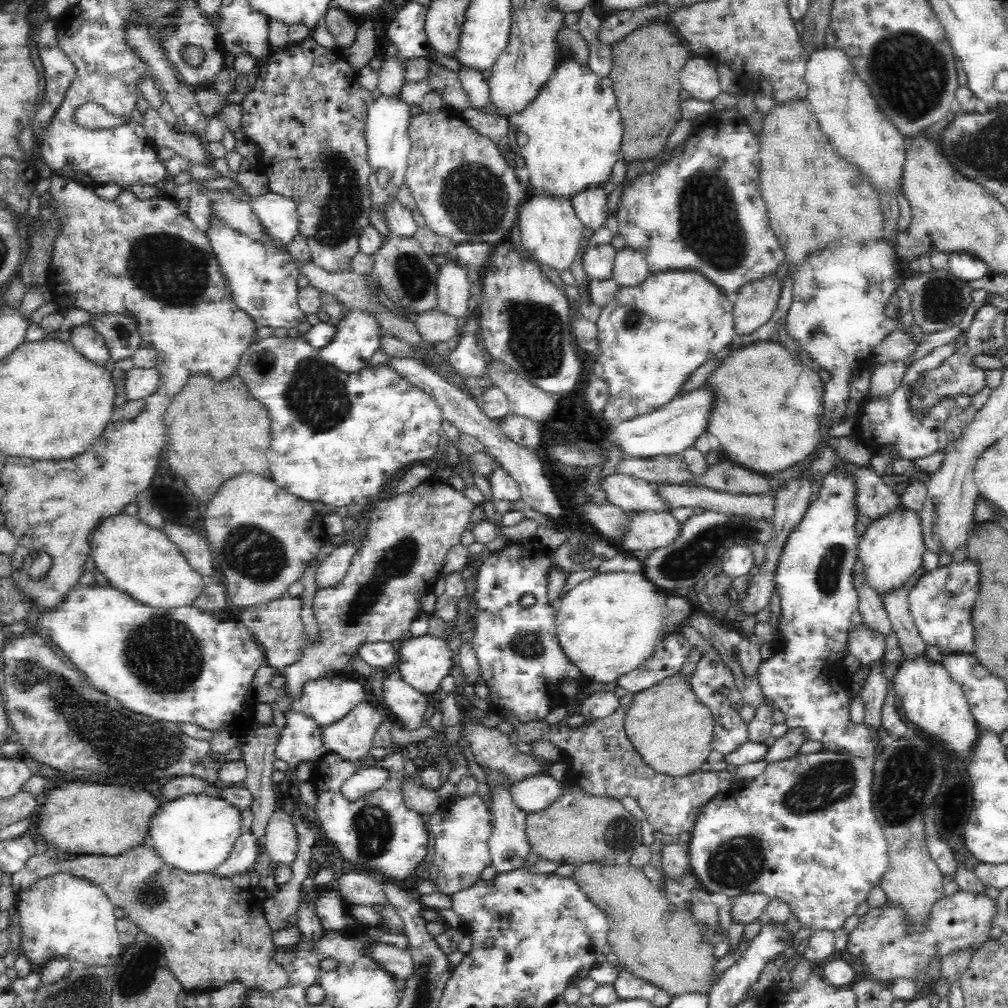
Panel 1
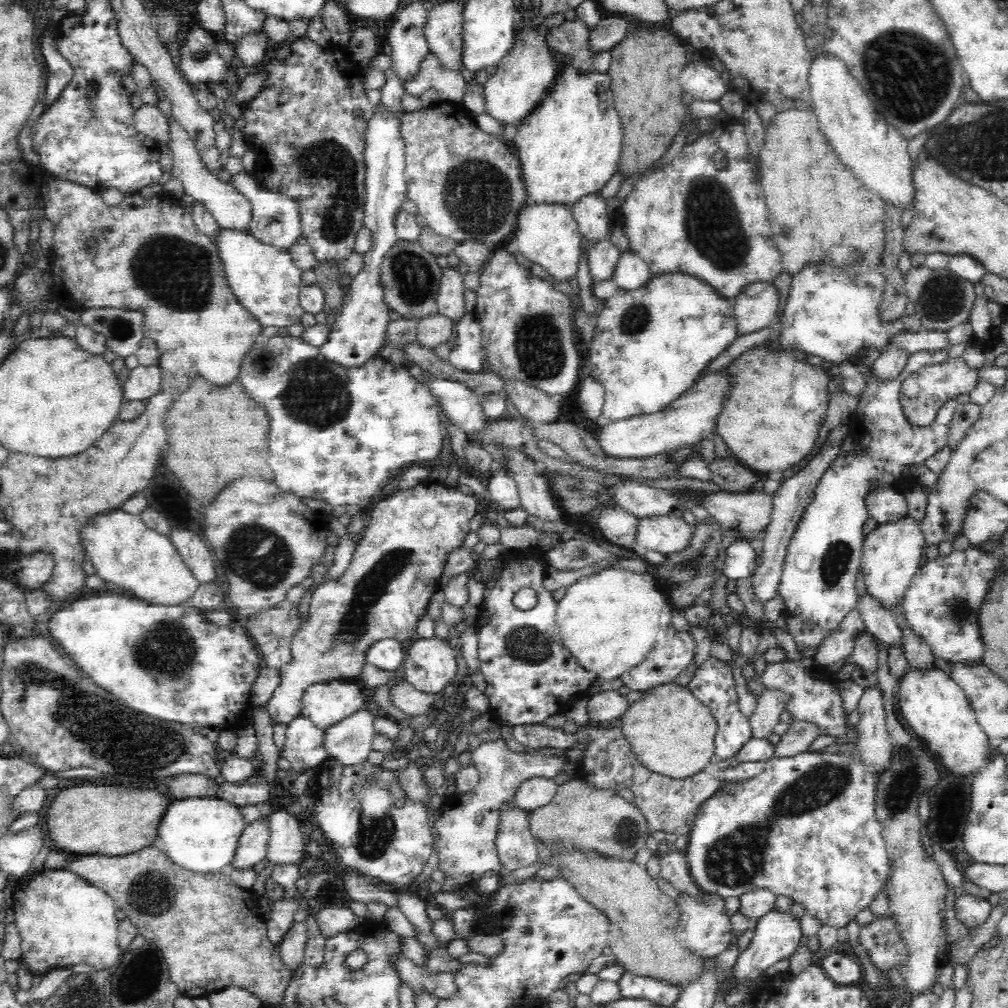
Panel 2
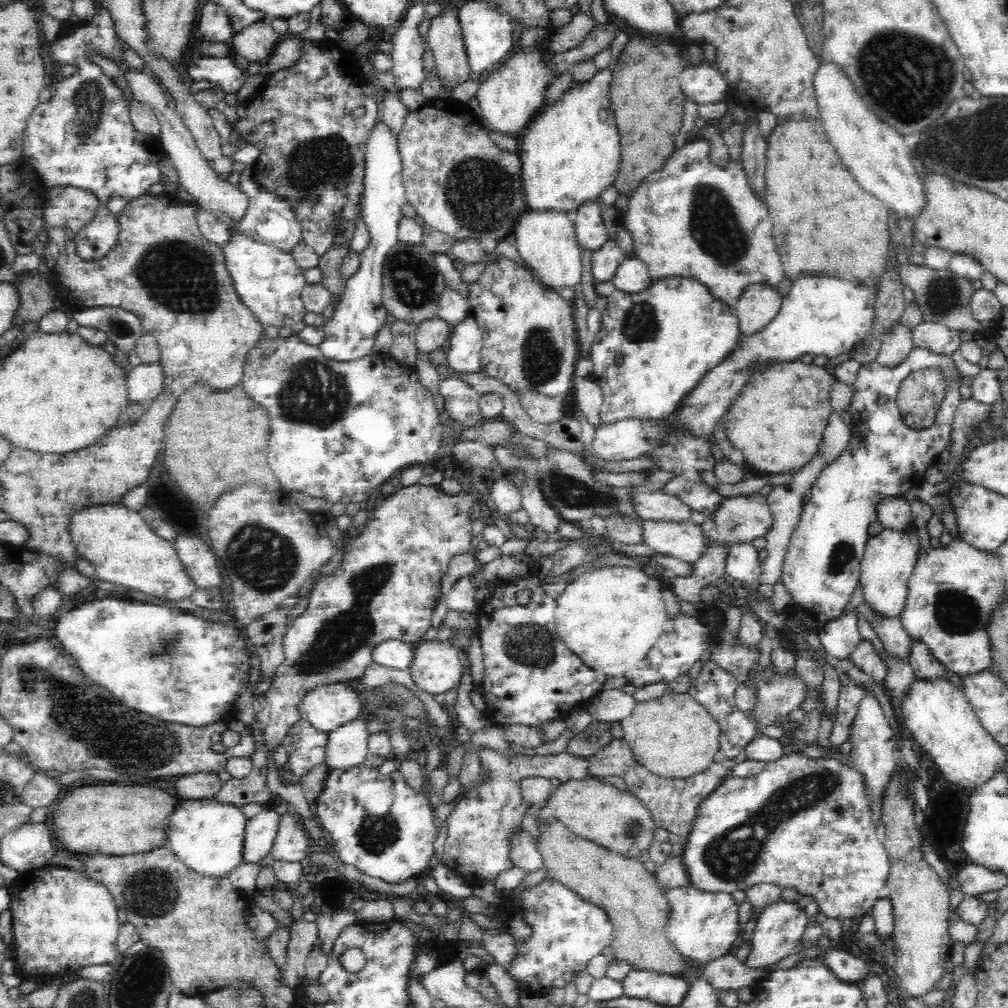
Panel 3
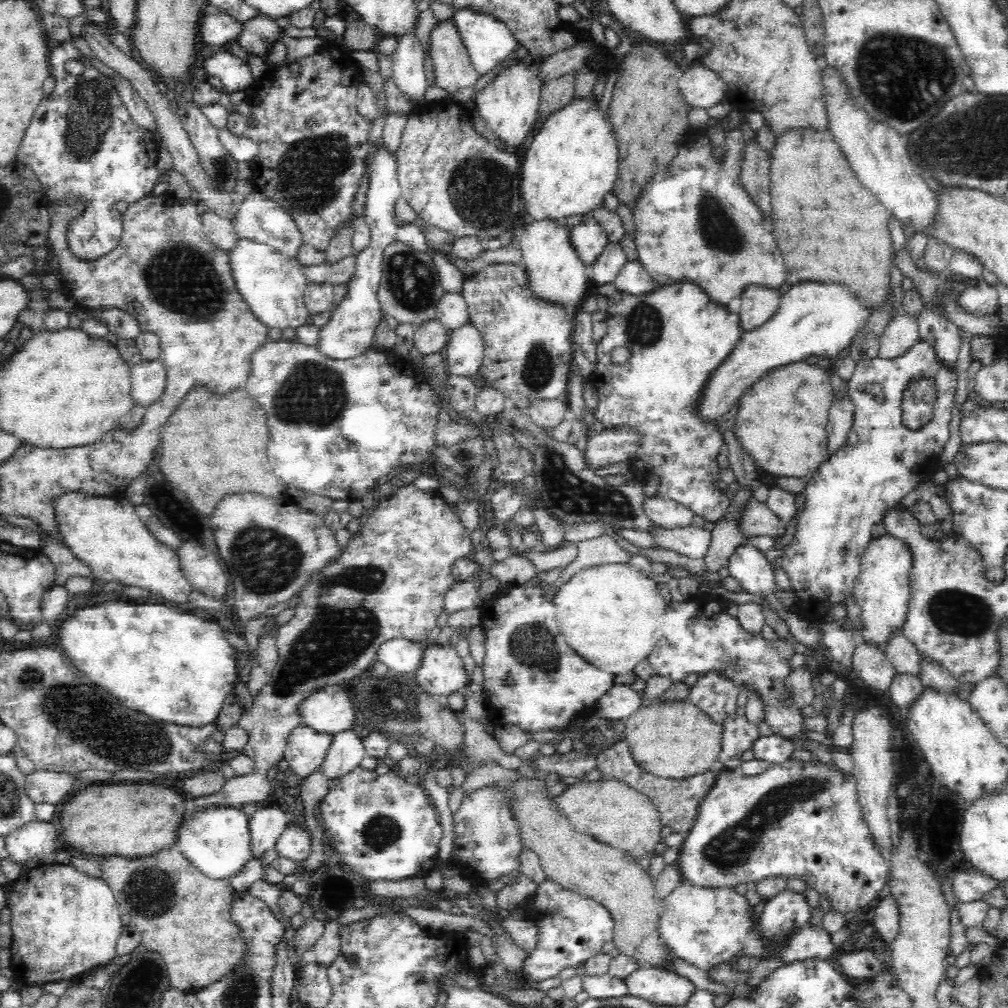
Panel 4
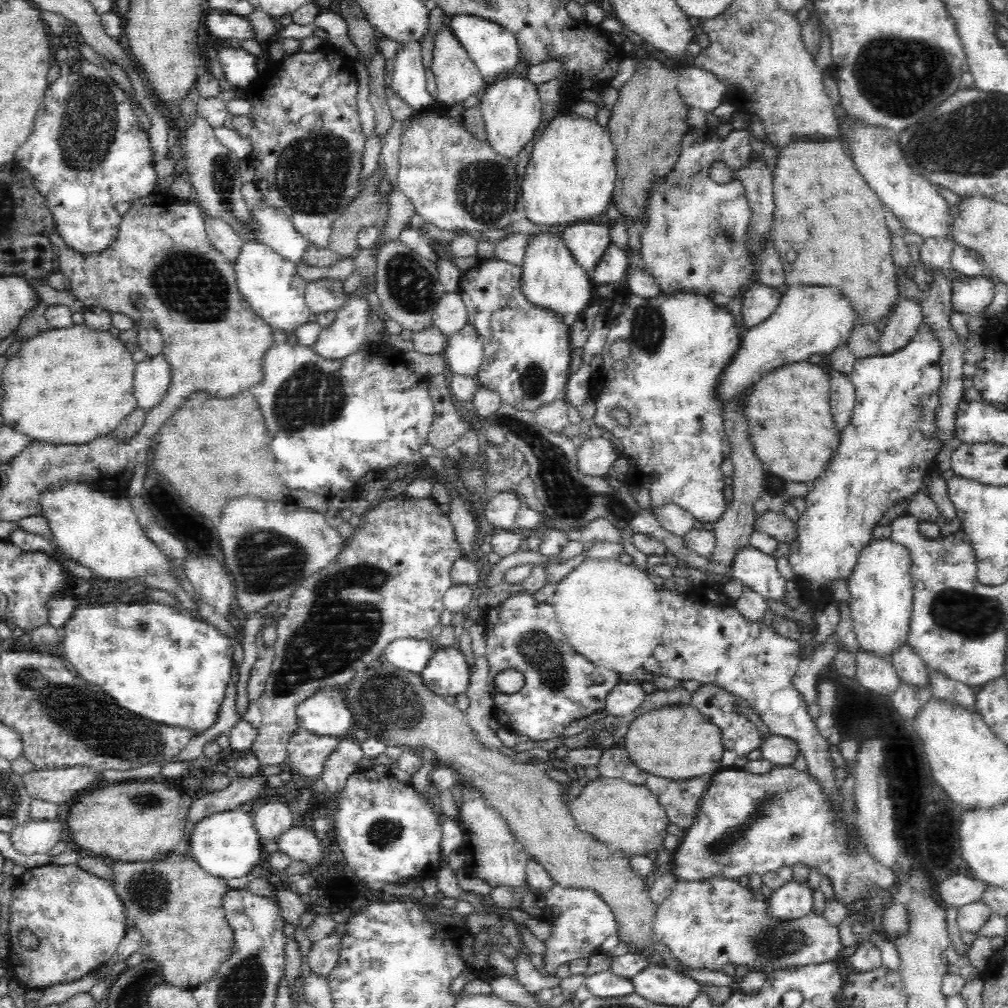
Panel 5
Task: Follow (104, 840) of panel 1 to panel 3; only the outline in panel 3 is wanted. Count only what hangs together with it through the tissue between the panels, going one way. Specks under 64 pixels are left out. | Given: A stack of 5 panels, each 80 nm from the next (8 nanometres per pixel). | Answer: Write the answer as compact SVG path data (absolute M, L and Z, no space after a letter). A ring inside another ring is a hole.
M86 786L64 796L54 811L52 825L57 841L68 852L88 856L124 856L150 853L167 846L169 823L182 800L164 792L162 788L120 786ZM146 790L146 792L126 792ZM146 798L146 800L144 800ZM128 802L128 804L126 804ZM136 848L136 850L132 850Z

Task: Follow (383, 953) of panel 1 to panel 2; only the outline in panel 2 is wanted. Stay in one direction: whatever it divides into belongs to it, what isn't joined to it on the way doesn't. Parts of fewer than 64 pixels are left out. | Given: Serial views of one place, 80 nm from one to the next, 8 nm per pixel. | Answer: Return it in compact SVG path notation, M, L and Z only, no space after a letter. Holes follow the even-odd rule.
M405 957L396 961L396 969L400 971L401 980L407 982L415 992L425 990L439 1001L450 1000L458 994L457 970L430 971Z

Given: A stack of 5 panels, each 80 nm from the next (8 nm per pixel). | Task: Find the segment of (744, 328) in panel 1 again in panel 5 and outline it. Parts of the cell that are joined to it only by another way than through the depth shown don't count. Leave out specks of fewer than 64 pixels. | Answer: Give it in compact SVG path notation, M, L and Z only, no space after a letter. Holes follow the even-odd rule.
M757 283L751 285L742 300L742 316L745 327L752 328L766 321L779 305L780 295L771 286Z

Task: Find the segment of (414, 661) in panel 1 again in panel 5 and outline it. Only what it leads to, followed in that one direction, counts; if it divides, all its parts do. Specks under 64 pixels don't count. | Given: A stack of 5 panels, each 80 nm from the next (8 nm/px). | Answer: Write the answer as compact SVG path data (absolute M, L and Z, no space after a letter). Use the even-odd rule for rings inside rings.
M436 648L421 675L425 685L440 696L456 696L466 692L471 669L459 648Z

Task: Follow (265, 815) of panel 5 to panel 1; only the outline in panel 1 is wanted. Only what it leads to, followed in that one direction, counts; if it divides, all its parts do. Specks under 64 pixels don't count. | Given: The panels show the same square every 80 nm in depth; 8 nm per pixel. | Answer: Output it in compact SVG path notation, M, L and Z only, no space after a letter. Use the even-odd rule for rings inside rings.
M244 832L231 851L229 858L215 871L218 876L232 878L236 874L249 872L257 864L256 860L261 856L261 845L252 832Z

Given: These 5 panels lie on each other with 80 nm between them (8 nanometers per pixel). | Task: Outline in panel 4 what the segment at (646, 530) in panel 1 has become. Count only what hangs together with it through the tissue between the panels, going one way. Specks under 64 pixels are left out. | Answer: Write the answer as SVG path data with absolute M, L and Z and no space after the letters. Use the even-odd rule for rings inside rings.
M694 525L678 530L658 528L652 532L661 548L668 549L689 558L704 558L710 548L711 532Z

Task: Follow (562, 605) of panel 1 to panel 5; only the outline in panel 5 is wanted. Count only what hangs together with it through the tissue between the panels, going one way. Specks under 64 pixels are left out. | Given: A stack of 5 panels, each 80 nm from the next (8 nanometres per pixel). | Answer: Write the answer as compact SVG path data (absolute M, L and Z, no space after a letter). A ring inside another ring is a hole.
M586 559L570 571L552 594L552 606L562 634L572 648L601 669L632 674L661 643L665 620L655 582L632 564Z

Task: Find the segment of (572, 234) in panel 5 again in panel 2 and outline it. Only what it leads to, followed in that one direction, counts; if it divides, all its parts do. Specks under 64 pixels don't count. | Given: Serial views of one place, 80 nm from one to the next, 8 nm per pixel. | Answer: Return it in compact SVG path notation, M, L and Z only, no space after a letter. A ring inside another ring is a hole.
M588 194L571 208L578 232L589 245L609 238L606 201L600 194Z

